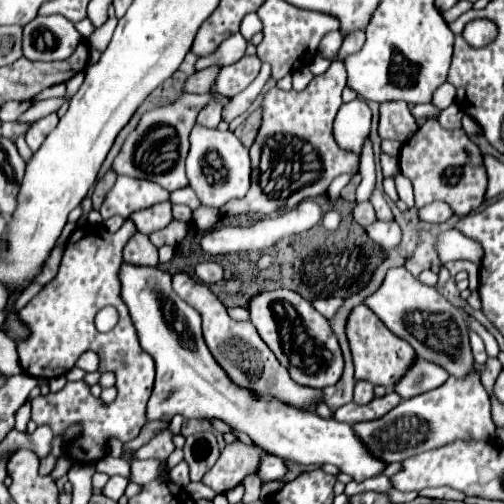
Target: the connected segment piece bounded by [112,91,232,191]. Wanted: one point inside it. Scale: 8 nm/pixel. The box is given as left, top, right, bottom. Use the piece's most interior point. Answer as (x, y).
(155, 150)

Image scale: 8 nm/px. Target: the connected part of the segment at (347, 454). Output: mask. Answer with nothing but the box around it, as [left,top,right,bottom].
[120,265,388,483]

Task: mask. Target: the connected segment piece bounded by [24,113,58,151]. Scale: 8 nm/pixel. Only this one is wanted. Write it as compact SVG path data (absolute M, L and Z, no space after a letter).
M50 113L50 115L46 115L46 117L34 121L34 123L28 127L26 135L24 135L28 147L30 147L32 151L36 151L36 149L44 143L46 135L56 127L56 123L58 123L58 113Z

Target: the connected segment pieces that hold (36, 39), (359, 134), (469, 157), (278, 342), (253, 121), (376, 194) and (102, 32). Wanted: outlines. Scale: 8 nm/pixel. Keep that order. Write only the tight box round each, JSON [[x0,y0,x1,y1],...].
[[22,15,80,61],[334,99,372,155],[400,119,488,217],[250,289,344,389],[234,109,262,147],[370,190,394,222],[88,17,118,51]]

